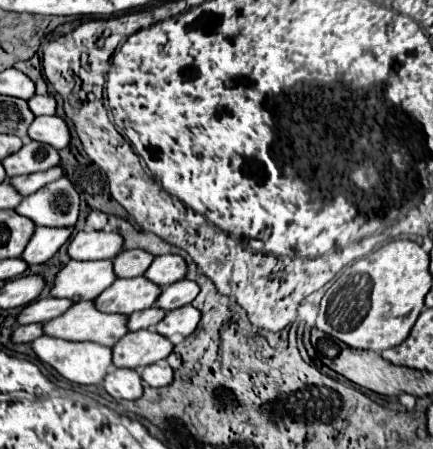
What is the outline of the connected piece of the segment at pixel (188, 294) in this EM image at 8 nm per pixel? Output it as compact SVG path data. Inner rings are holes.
M178 280L170 286L166 286L160 294L160 298L156 300L156 306L164 308L164 310L174 310L174 308L182 308L186 304L192 304L192 300L200 294L200 286L192 280Z

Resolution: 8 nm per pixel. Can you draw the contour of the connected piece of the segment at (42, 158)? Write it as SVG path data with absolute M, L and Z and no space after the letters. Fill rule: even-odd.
M34 140L24 144L16 154L10 154L8 158L2 160L8 178L48 170L48 168L56 166L58 162L60 162L60 156L58 156L56 148L34 142Z

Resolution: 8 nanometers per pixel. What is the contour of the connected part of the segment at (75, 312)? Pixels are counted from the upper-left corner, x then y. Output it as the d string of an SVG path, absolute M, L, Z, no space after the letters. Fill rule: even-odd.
M80 300L76 302L68 312L64 312L62 316L50 320L44 324L44 334L48 336L56 336L56 338L64 338L64 340L92 340L92 342L100 342L104 346L112 346L116 344L116 340L120 340L122 336L128 334L128 316L120 316L120 314L106 314L100 312L96 308L94 300Z

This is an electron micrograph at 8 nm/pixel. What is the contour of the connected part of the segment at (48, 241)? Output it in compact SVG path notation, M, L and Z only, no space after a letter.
M38 226L22 258L28 260L28 264L42 264L50 260L60 250L60 246L68 242L72 230L74 228L40 228Z

